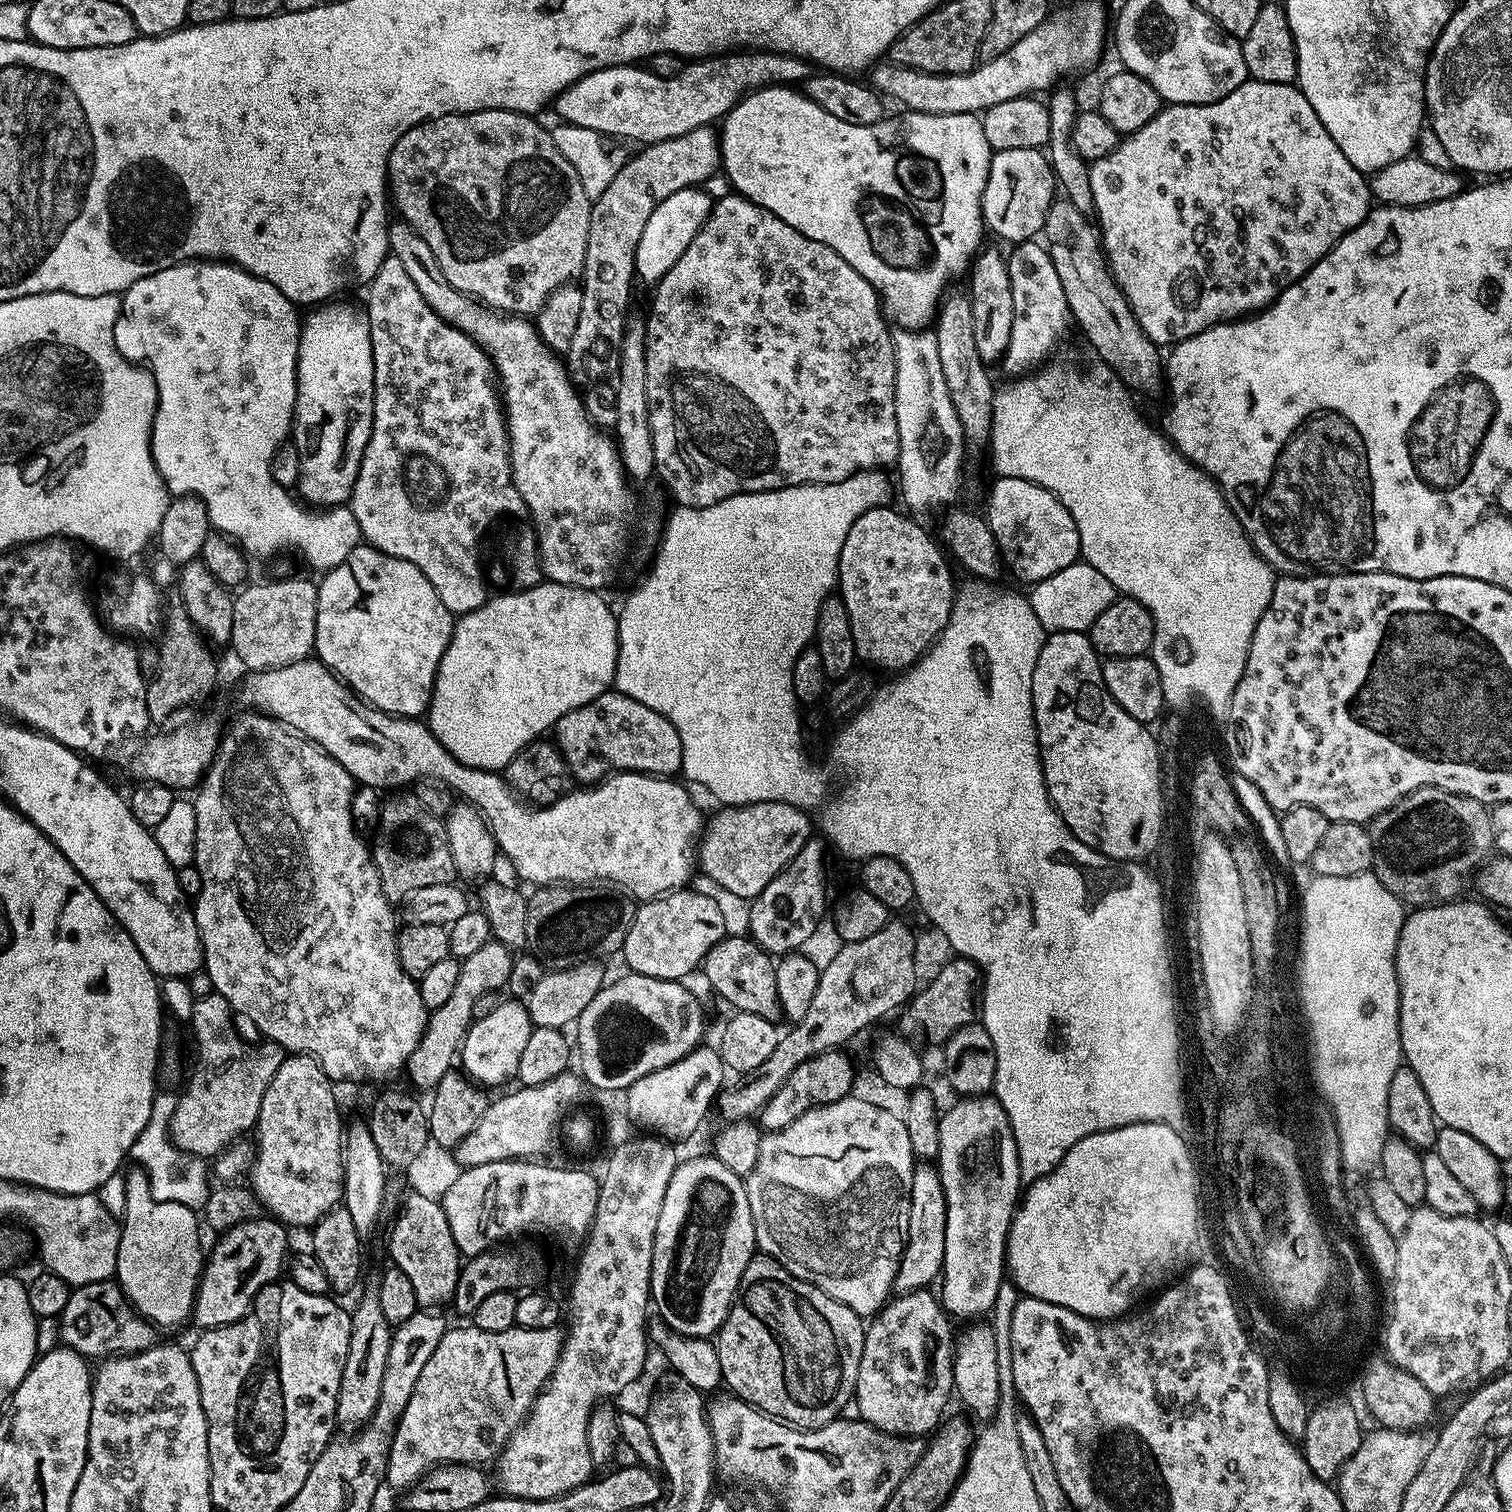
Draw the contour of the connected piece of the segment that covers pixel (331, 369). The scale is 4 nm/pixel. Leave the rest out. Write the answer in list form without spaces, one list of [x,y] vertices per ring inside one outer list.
[[[328,302],[309,311],[312,313],[303,321],[296,367],[296,413],[292,416],[290,433],[291,443],[300,455],[299,499],[325,509],[351,501],[374,418],[374,350],[368,313],[363,307],[336,303],[340,302]]]

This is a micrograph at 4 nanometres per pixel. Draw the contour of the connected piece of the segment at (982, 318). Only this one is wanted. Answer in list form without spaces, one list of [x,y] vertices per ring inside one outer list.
[[[987,248],[970,265],[966,292],[972,301],[970,314],[974,314],[974,347],[978,349],[978,358],[982,358],[985,366],[992,366],[1004,355],[1004,347],[1010,342],[1010,330],[1014,326],[1014,294],[1010,290],[1005,253]]]

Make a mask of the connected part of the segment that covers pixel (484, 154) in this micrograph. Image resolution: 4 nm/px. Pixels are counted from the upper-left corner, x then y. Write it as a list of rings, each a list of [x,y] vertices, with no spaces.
[[[504,108],[498,110],[482,110],[481,112],[465,112],[459,116],[443,116],[437,120],[425,120],[424,123],[402,132],[398,142],[388,155],[388,187],[390,200],[401,212],[403,223],[411,226],[430,246],[434,258],[438,258],[438,266],[454,286],[454,290],[465,292],[479,303],[505,314],[535,317],[543,308],[549,294],[563,284],[575,281],[583,273],[586,258],[586,238],[590,230],[590,214],[593,201],[586,198],[586,190],[582,190],[582,182],[578,182],[578,174],[574,174],[574,166],[558,154],[549,129],[540,128],[540,124],[531,115],[522,112],[508,112]]]

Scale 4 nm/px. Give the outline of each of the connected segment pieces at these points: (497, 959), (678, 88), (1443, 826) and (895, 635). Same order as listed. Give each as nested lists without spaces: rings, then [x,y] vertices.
[[[497,942],[489,943],[481,943],[480,948],[470,954],[470,958],[462,961],[454,994],[450,994],[446,1006],[435,1009],[429,1015],[428,1027],[424,1029],[420,1045],[406,1065],[409,1078],[420,1088],[432,1090],[442,1081],[444,1074],[453,1071],[460,1055],[460,1047],[464,1045],[466,1034],[474,1023],[474,1004],[483,996],[499,993],[499,988],[503,989],[507,985],[514,961],[513,949]]]
[[[732,50],[727,54],[713,54],[695,62],[685,63],[679,72],[670,76],[660,76],[647,67],[636,64],[619,64],[586,74],[578,82],[558,93],[554,107],[563,123],[589,128],[609,138],[621,136],[624,140],[637,140],[637,145],[643,146],[662,142],[666,138],[678,138],[690,130],[719,121],[749,92],[771,86],[803,85],[813,72],[813,65],[801,56],[767,50]]]
[[[1420,788],[1403,796],[1393,808],[1372,819],[1368,833],[1374,846],[1372,868],[1375,876],[1382,886],[1386,886],[1386,890],[1390,890],[1390,894],[1417,909],[1461,899],[1465,895],[1464,887],[1467,884],[1469,887],[1478,869],[1494,852],[1491,811],[1474,798],[1459,796],[1441,788]]]
[[[873,510],[862,514],[854,526],[850,526],[850,532],[846,535],[846,542],[842,542],[842,554],[840,555],[840,565],[838,566],[838,595],[846,606],[846,614],[850,614],[850,630],[854,630],[854,646],[857,657],[864,660],[873,669],[876,668],[900,668],[896,670],[907,670],[936,643],[940,636],[940,631],[946,626],[946,622],[952,613],[952,602],[954,599],[954,587],[952,588],[952,572],[948,569],[949,559],[942,551],[941,545],[920,524],[915,524],[911,515],[900,512],[884,512],[888,510]]]

